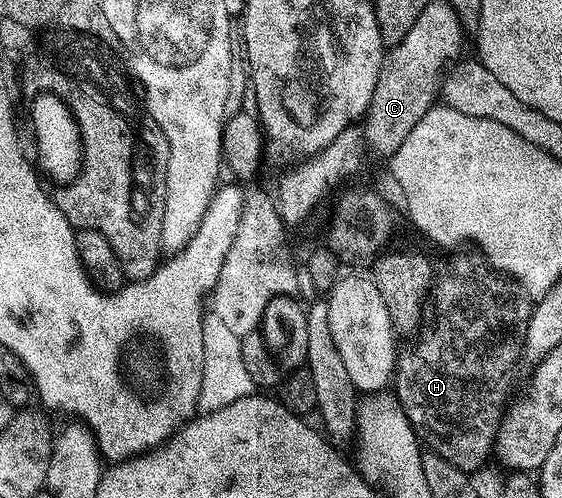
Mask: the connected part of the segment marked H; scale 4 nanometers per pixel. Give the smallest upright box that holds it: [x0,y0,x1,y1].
[392,252,532,475]

